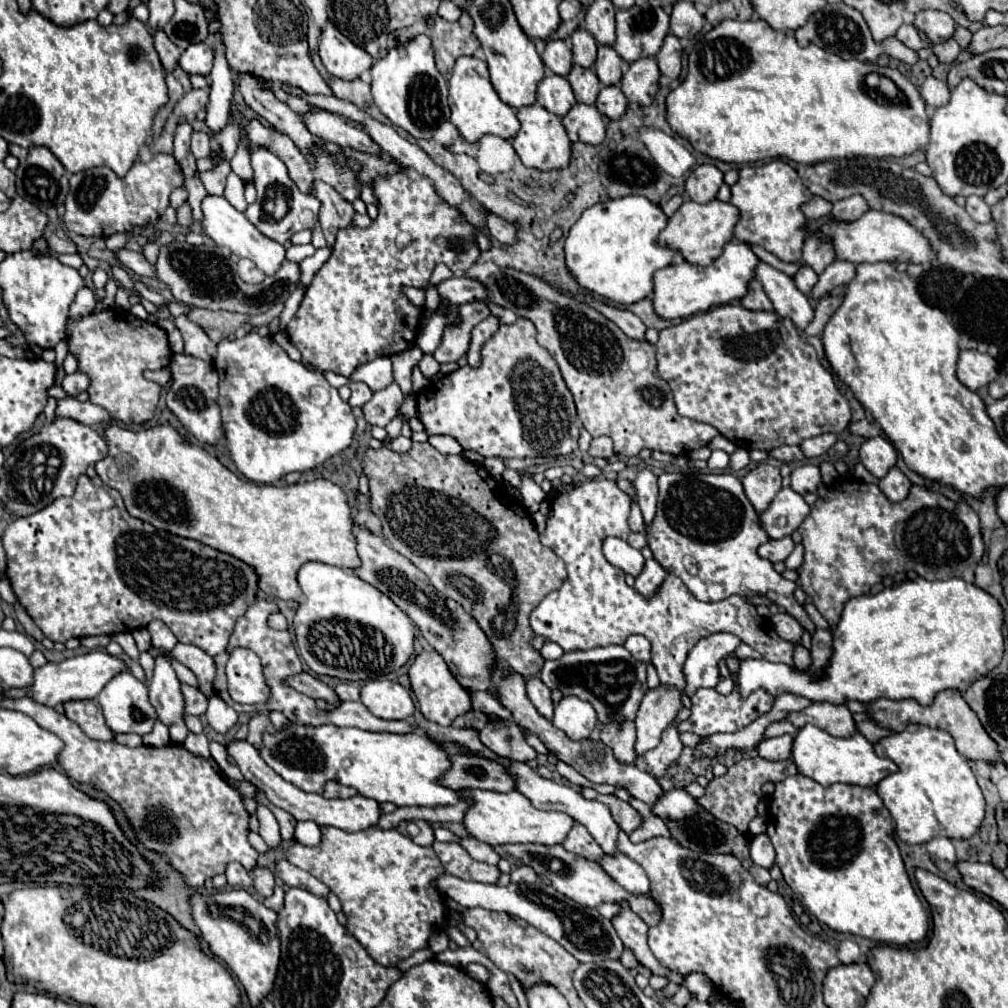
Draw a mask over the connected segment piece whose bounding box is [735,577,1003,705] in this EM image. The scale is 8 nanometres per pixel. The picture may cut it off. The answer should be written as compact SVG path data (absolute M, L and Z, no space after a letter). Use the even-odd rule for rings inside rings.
M917 577L915 581L904 581L900 584L893 585L891 587L884 588L881 593L877 595L861 595L861 597L853 597L845 603L843 607L843 613L841 613L841 619L839 623L833 627L833 653L831 653L831 659L827 663L827 667L823 669L823 677L813 677L809 671L801 671L797 667L789 667L785 663L771 663L767 659L741 659L741 665L739 665L739 671L737 671L737 691L739 695L745 699L751 691L757 691L757 689L765 689L769 695L777 697L779 693L793 693L793 695L801 695L805 699L811 699L811 701L829 701L829 703L835 703L835 705L843 705L851 699L857 699L861 703L871 703L875 699L915 699L917 703L921 705L931 705L933 703L933 697L939 693L939 691L945 691L945 689L959 689L959 691L965 691L971 683L975 683L977 679L985 677L991 669L995 669L1003 657L1003 635L1001 635L1001 627L1003 627L1003 609L1001 605L997 603L995 597L991 597L989 593L985 593L983 589L971 585L971 583L965 583L963 579L945 579L945 581L927 581L923 577Z

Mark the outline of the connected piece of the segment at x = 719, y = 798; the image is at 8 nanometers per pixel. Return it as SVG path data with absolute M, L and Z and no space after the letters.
M743 757L723 777L713 777L705 787L705 795L697 799L697 803L707 809L715 819L723 823L731 823L737 831L747 833L749 821L757 815L757 803L761 801L761 787L763 783L779 783L791 775L795 775L795 763L791 759L785 761L765 761L761 757Z

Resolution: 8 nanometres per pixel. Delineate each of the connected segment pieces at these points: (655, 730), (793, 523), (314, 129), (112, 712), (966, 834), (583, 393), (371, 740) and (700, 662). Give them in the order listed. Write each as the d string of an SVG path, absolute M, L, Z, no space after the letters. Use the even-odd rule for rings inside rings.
M655 687L647 689L641 707L637 711L637 755L653 749L661 741L661 733L673 723L677 711L683 709L681 691L677 687Z
M783 487L769 503L769 507L759 513L759 519L761 527L771 539L781 539L791 535L803 523L807 513L809 505L803 501L803 497L791 487Z
M319 109L319 111L311 111L311 115L301 115L301 117L313 137L337 143L341 147L353 147L367 153L381 153L377 143L363 129L351 127L339 115Z
M123 671L123 673L115 675L105 685L105 689L97 695L97 701L99 701L101 709L103 709L105 723L107 723L107 727L113 733L137 733L137 735L145 735L145 733L149 733L153 729L153 723L157 721L155 709L149 703L149 697L147 697L147 687L141 681L137 681L129 671Z
M907 725L903 731L879 739L873 749L879 757L887 757L899 767L897 773L881 779L875 791L883 799L883 805L889 809L895 821L895 833L901 841L915 845L927 843L929 839L939 835L949 839L969 839L979 829L985 815L985 799L967 759L959 755L959 751L955 749L955 739L947 731L931 729L925 725Z
M509 267L487 277L483 285L487 287L489 301L511 309L517 317L525 317L535 325L537 343L557 361L563 379L575 397L577 415L585 429L593 437L611 437L619 457L635 457L641 449L687 455L709 445L709 441L719 435L715 427L677 413L667 381L655 371L655 347L647 341L629 339L615 323L585 301L561 295L535 275Z
M291 721L285 729L275 731L275 735L263 735L263 747L257 749L261 759L283 779L299 787L301 791L307 793L323 793L327 781L337 781L341 785L357 789L365 797L373 797L379 803L395 803L397 807L405 805L423 805L423 807L433 807L433 805L453 805L459 801L459 793L447 787L435 785L435 779L441 777L441 773L451 765L447 759L447 753L441 751L435 741L427 739L423 733L371 733L363 731L357 727L335 727L335 725L321 725L321 727L311 727L303 723ZM287 743L289 749L281 749L281 745Z
M715 633L703 637L691 651L685 661L687 687L685 693L693 695L699 687L715 687L719 681L719 659L727 657L739 647L741 639L731 633Z

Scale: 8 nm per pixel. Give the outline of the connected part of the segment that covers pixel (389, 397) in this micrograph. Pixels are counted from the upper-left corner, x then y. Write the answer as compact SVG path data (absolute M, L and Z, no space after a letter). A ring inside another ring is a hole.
M391 383L387 389L373 393L371 401L363 405L363 415L371 425L385 427L395 415L403 401L403 393L397 383Z

